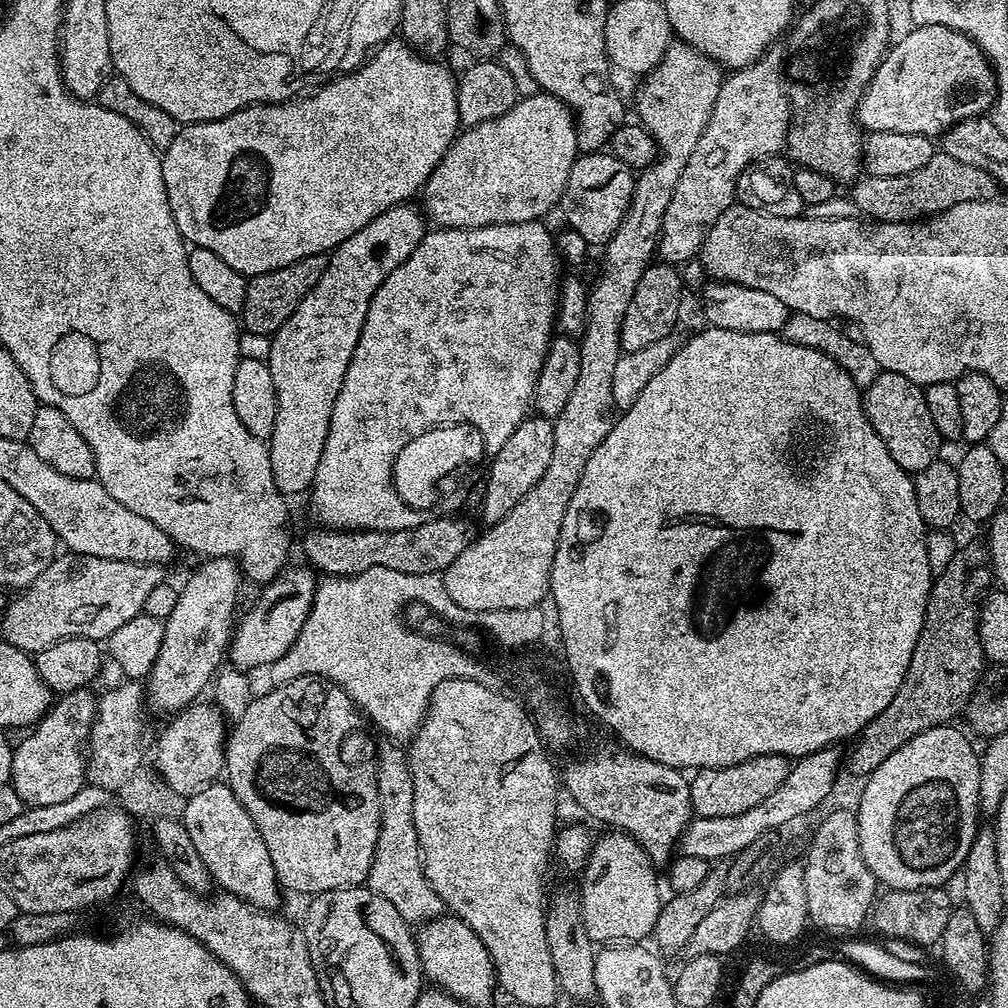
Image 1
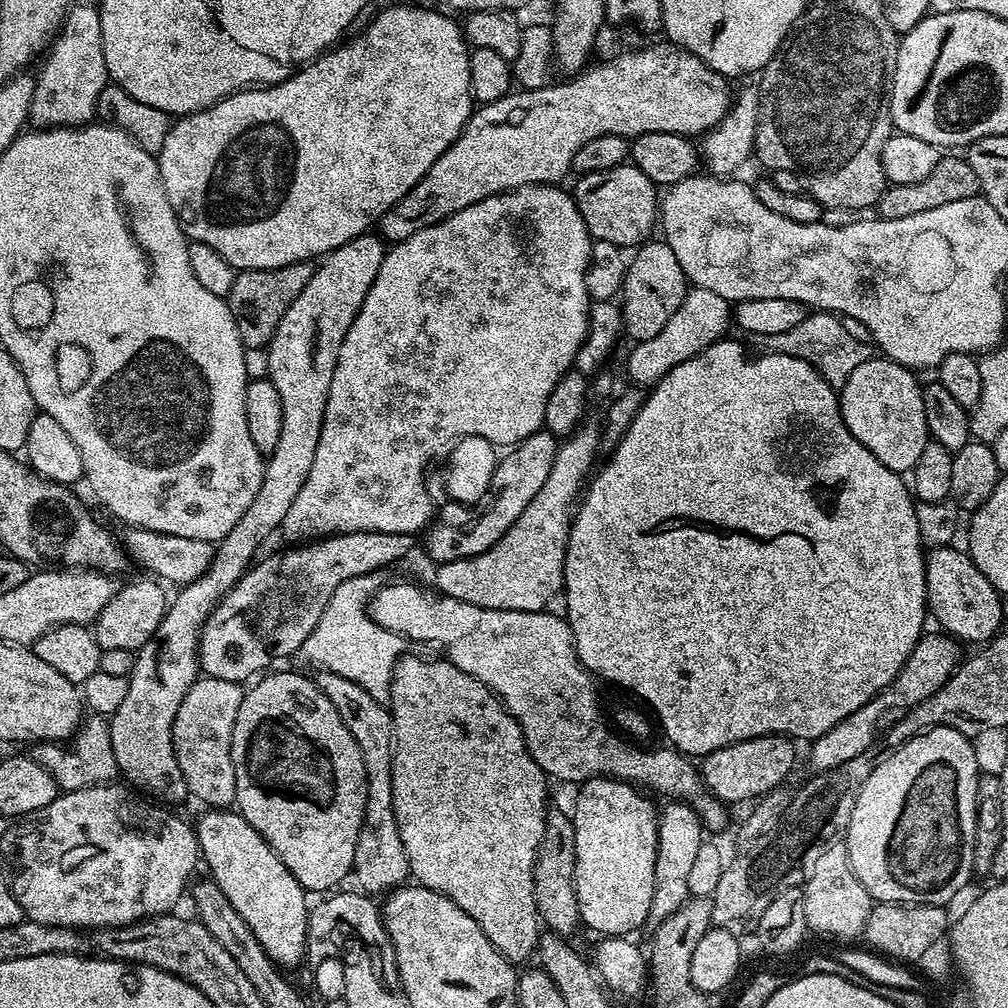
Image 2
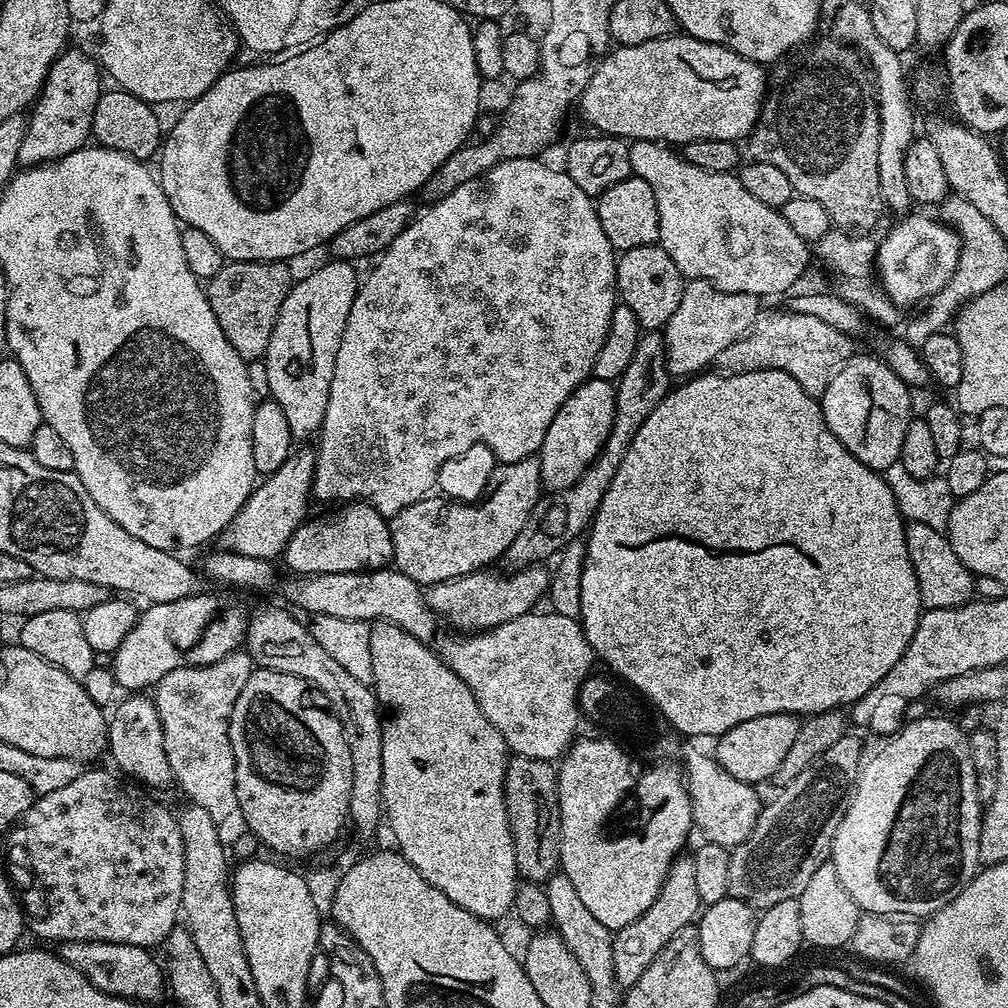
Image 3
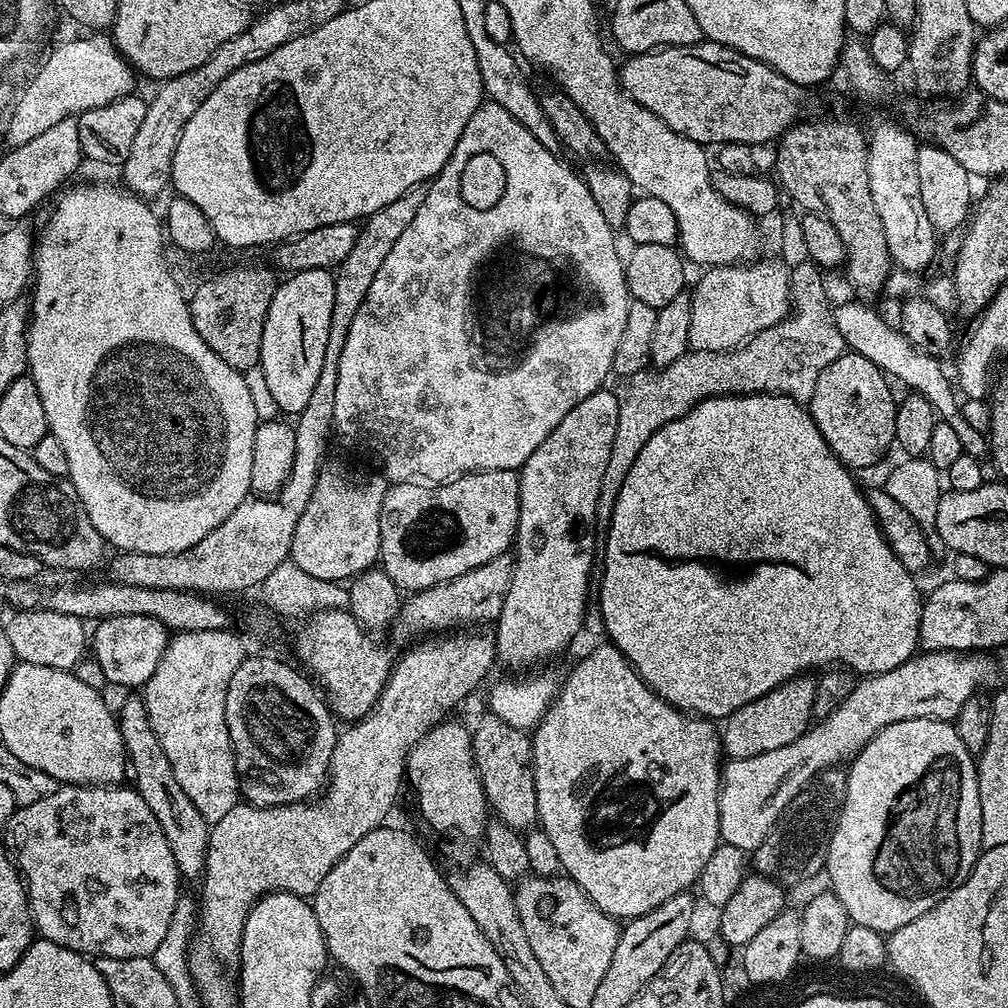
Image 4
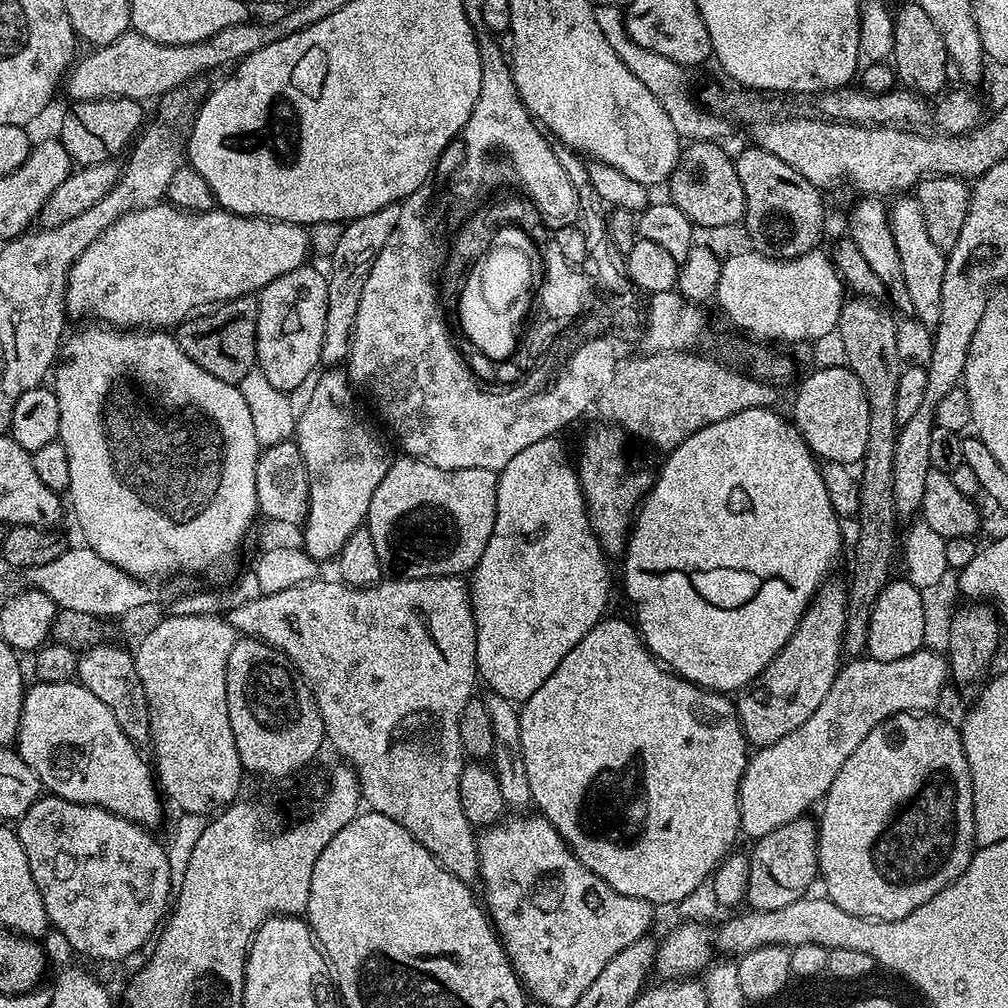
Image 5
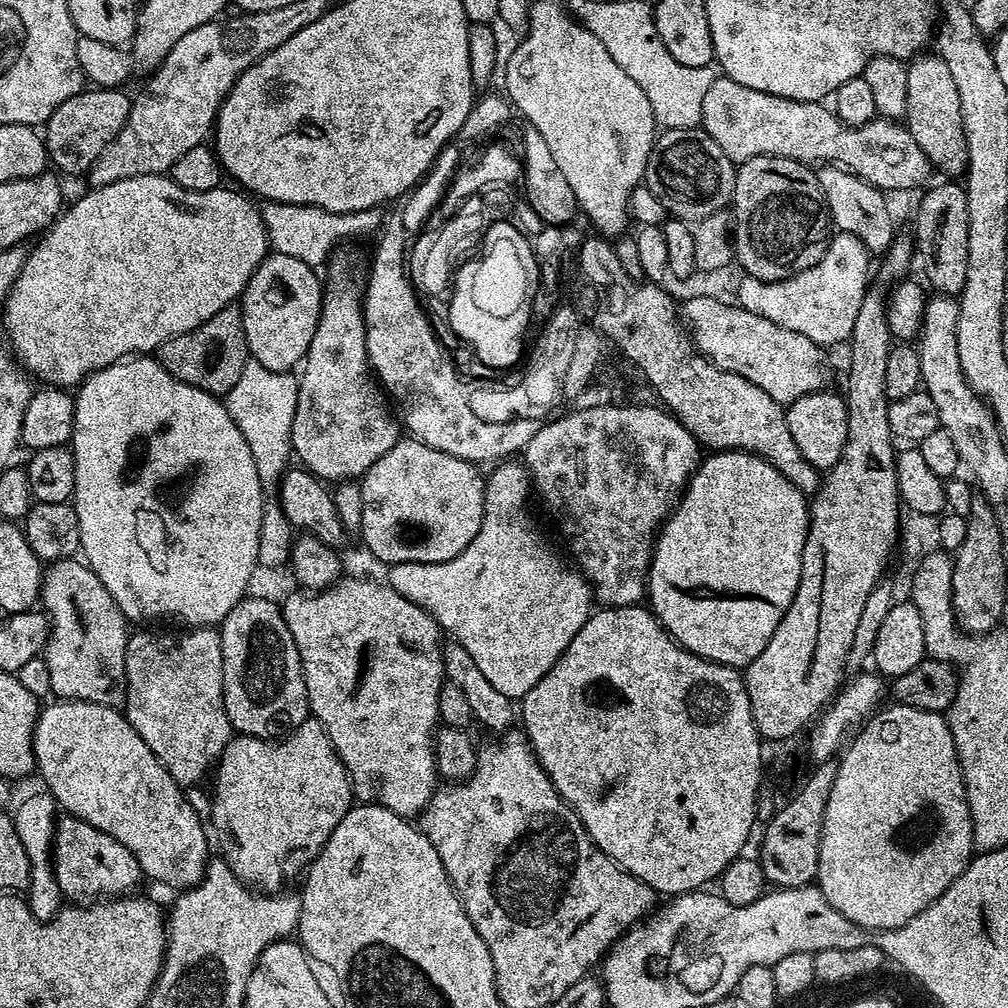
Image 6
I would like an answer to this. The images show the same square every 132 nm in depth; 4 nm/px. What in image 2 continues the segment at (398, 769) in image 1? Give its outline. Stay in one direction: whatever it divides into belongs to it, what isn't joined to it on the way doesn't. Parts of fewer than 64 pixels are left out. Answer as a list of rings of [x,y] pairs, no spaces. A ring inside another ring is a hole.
[[[317,671],[314,676],[319,688],[330,698],[334,710],[346,722],[366,766],[368,797],[364,821],[358,834],[358,846],[354,850],[351,875],[356,876],[359,891],[365,894],[391,893],[409,879],[408,856],[398,834],[398,822],[394,818],[394,794],[392,793],[392,713],[381,701],[370,698],[358,682],[350,682],[333,672]]]

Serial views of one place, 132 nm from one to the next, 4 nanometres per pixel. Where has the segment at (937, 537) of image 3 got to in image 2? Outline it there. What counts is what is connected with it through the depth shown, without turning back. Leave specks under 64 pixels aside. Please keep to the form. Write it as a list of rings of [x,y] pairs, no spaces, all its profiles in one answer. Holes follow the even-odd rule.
[[[955,546],[933,547],[927,553],[924,562],[924,573],[926,574],[926,590],[928,598],[926,601],[927,611],[941,624],[943,631],[947,635],[963,642],[965,645],[976,644],[972,646],[983,646],[993,639],[1001,631],[1005,623],[1003,618],[1003,599],[996,587],[974,566],[974,562],[968,557],[967,551],[954,548]]]

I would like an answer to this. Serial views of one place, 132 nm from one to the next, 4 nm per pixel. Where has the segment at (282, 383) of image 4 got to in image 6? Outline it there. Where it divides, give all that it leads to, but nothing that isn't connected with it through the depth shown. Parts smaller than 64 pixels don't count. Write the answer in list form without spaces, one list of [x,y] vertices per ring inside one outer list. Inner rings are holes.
[[[272,252],[264,257],[264,261],[260,263],[258,270],[254,270],[250,282],[245,286],[238,307],[242,312],[248,354],[251,359],[266,366],[266,370],[292,372],[295,364],[297,367],[308,355],[308,347],[318,326],[322,303],[322,280],[316,275],[317,269],[306,266],[306,262],[298,262],[298,258],[290,258],[281,252]]]

